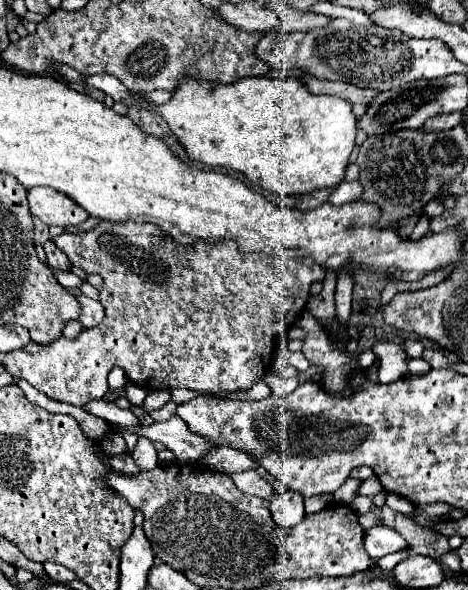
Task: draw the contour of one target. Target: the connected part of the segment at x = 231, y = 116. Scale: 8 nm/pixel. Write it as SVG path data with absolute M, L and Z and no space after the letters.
M96 74L82 80L86 86L98 88L114 98L114 102L124 102L126 106L138 104L140 108L152 108L164 116L170 130L178 142L186 148L192 160L214 168L230 168L242 172L252 184L260 186L278 196L308 194L312 190L334 188L344 180L346 164L354 148L356 138L356 116L352 114L352 104L336 96L316 96L300 78L242 78L232 84L218 82L198 82L198 78L182 78L178 82L170 102L164 106L150 106L142 100L134 100L128 88L114 76Z

